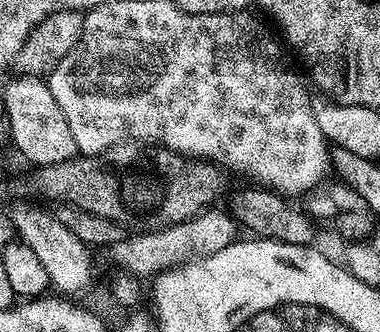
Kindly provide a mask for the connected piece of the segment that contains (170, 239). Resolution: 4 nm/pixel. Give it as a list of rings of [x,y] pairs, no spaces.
[[[207,209],[193,219],[177,223],[171,227],[146,229],[141,233],[127,234],[112,249],[114,259],[119,263],[121,270],[128,275],[137,277],[157,277],[164,271],[174,267],[182,267],[186,263],[195,263],[198,259],[212,257],[212,253],[220,253],[220,249],[228,249],[238,238],[240,227],[235,222],[231,212],[214,211]]]

